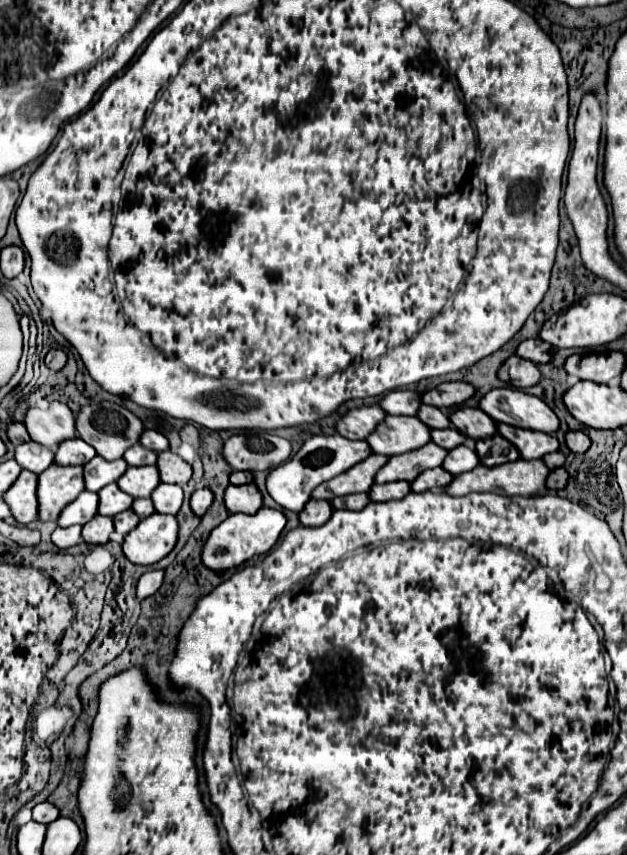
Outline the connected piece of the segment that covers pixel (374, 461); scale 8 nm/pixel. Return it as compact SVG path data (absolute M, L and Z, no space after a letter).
M369 455L365 461L349 469L347 473L341 473L325 483L321 483L313 491L313 499L335 499L341 495L351 495L351 493L367 493L371 485L375 483L375 473L389 461L385 455Z

